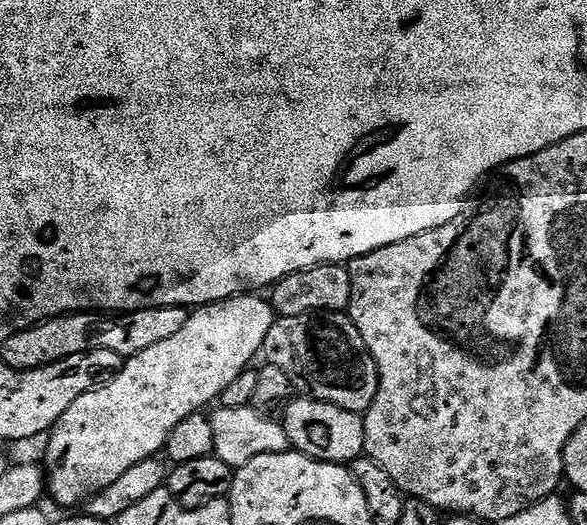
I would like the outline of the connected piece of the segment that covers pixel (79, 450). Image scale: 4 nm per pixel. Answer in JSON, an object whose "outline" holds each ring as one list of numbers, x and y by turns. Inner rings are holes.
{"outline":[[237,292,231,298,193,309,174,336,129,357,108,381,78,396,70,408,63,410,46,438,48,451,44,454,43,465,46,467,50,498,52,494,53,500,60,506,87,503,88,499,102,492,102,488,110,488,110,484,114,484,122,472,134,468,134,464,157,457,167,447,170,432,174,432,186,416,211,407,220,394,253,365,252,361,263,351,266,336,277,320,278,314,271,301,256,294,259,293]]}

